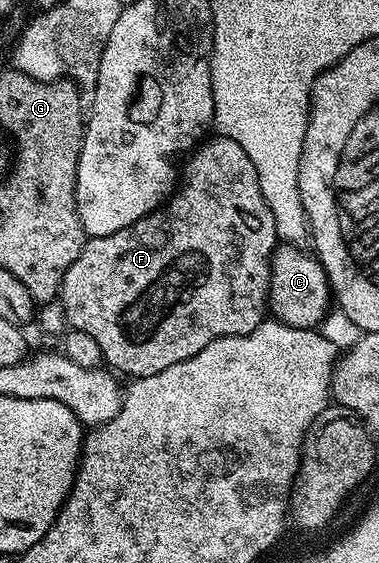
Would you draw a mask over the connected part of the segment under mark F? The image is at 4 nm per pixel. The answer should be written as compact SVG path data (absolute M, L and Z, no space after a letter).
M222 137L214 138L200 142L186 156L181 167L181 182L164 206L157 211L150 211L144 219L117 233L109 233L109 237L88 238L83 244L77 261L73 261L73 265L69 265L69 269L63 273L61 306L66 315L66 322L74 330L89 333L89 337L93 337L93 341L101 345L104 364L114 369L120 376L127 375L126 377L131 379L144 379L153 373L161 373L161 369L169 369L169 365L177 365L193 357L193 353L201 353L201 349L205 349L209 341L221 337L248 335L268 318L267 294L271 288L271 256L277 246L273 213L269 205L265 205L265 197L257 181L257 169L253 169L253 161L249 161L249 153L245 153L245 149L237 145L237 141Z

